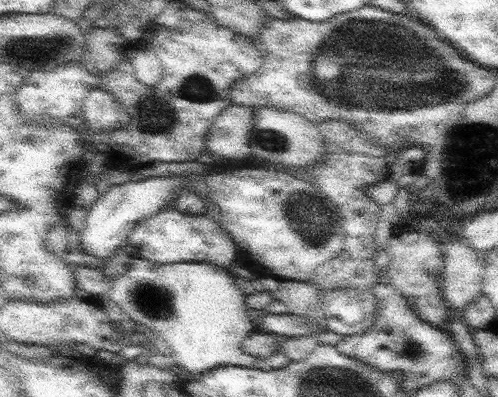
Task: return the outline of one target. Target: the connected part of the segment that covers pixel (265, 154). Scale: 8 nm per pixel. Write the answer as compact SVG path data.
M268 106L255 109L249 144L252 154L269 164L279 162L287 166L313 168L311 164L316 164L317 160L326 155L326 140L316 124L296 112Z

